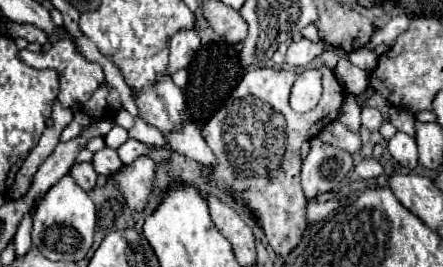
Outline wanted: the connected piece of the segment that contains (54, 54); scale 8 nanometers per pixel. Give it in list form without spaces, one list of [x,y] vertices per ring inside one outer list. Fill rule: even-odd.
[[[66,31],[60,34],[59,39],[52,45],[52,49],[48,53],[30,53],[28,49],[20,49],[18,59],[22,59],[26,65],[30,65],[34,69],[54,69],[54,71],[58,71],[58,77],[60,77],[58,99],[60,99],[62,107],[66,107],[66,109],[74,109],[76,101],[86,103],[90,99],[90,95],[94,93],[94,89],[104,81],[104,71],[100,69],[100,65],[86,61],[80,55],[80,51],[74,47],[73,37]]]

